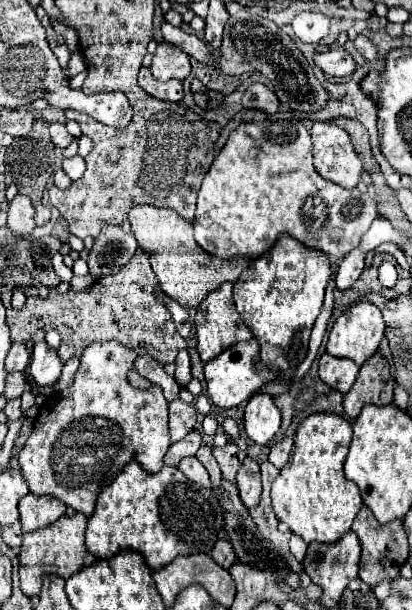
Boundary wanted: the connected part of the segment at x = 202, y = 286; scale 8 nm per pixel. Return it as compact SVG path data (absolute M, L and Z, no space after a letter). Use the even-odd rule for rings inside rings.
M137 205L129 211L129 223L139 247L151 257L151 267L159 279L163 293L167 293L185 309L197 307L209 291L219 289L225 281L235 283L241 271L249 265L247 257L219 259L215 255L207 255L193 239L193 225L171 209Z

